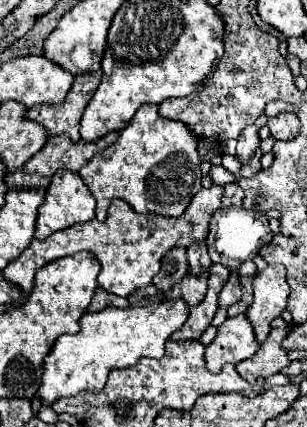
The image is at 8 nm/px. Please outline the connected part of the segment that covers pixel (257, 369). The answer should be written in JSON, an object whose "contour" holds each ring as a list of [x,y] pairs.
{"contour":[[[274,329],[270,337],[260,345],[258,353],[254,353],[250,359],[240,361],[238,373],[248,381],[254,383],[256,379],[266,379],[274,373],[280,373],[284,367],[288,367],[290,359],[286,351],[282,349],[282,339],[286,337],[284,331]]]}

